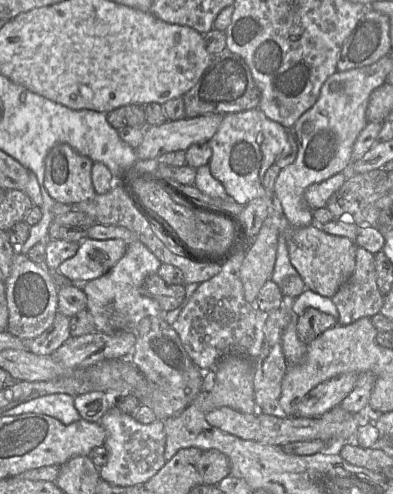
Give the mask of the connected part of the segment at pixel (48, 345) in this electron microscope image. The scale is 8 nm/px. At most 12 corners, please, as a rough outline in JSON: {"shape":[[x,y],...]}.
{"shape":[[58,312],[40,336],[24,340],[37,355],[52,355],[71,337],[71,317]]}

